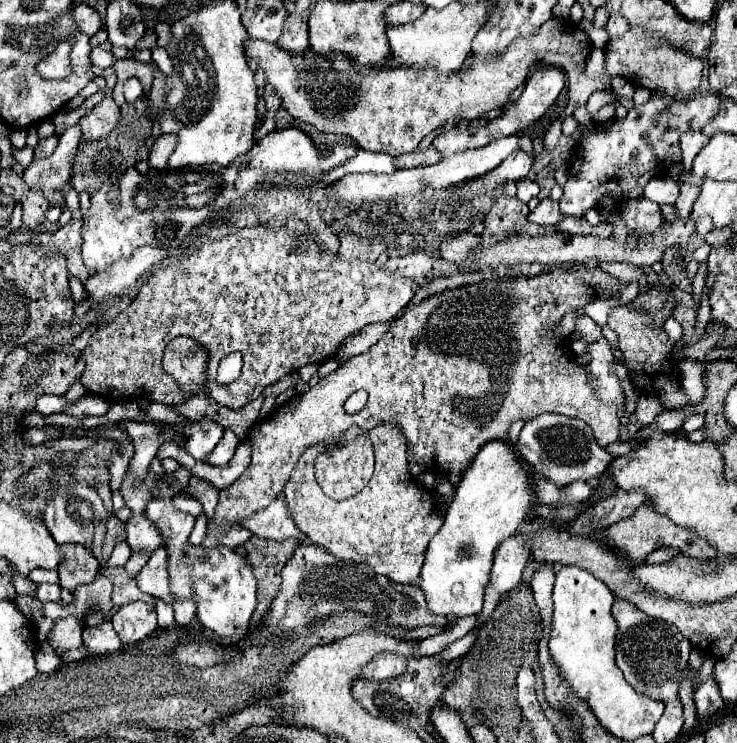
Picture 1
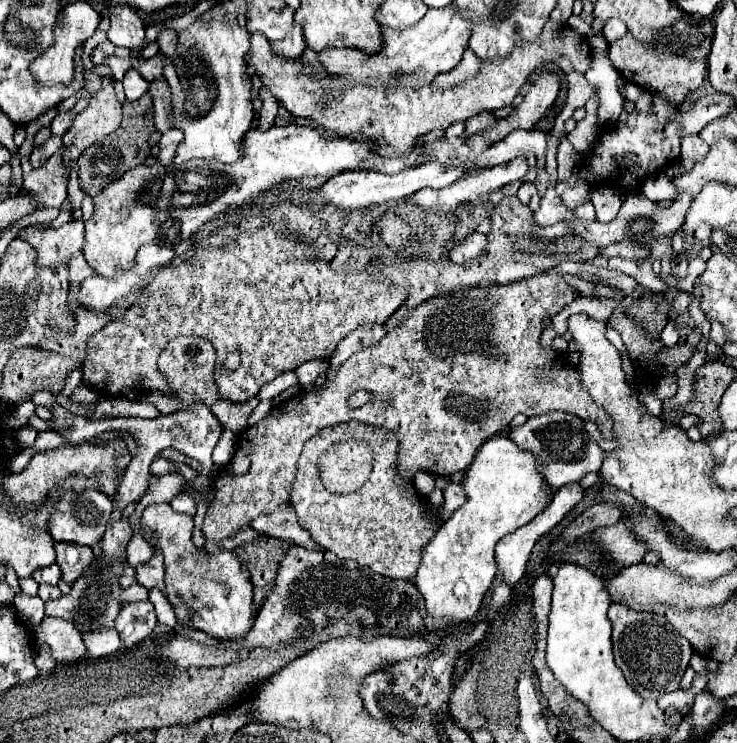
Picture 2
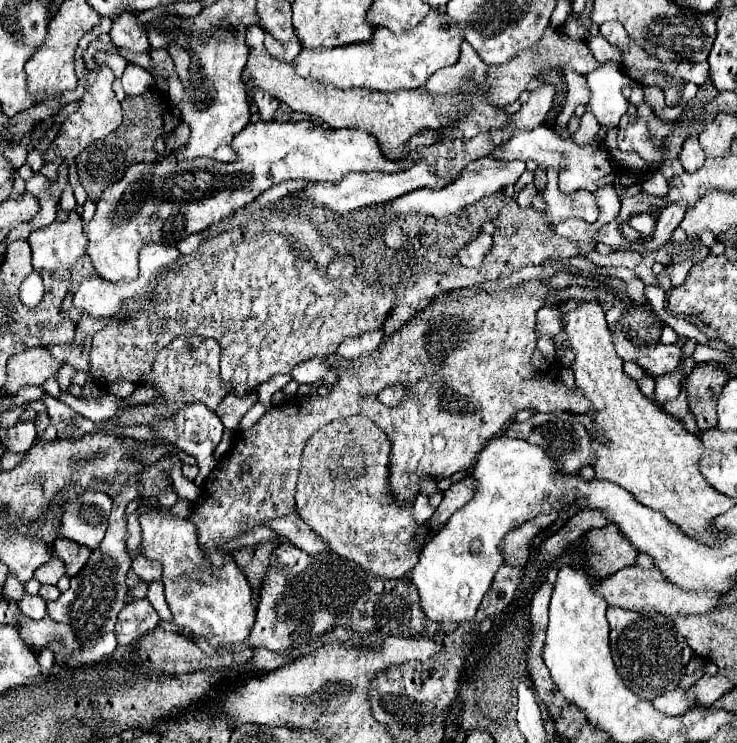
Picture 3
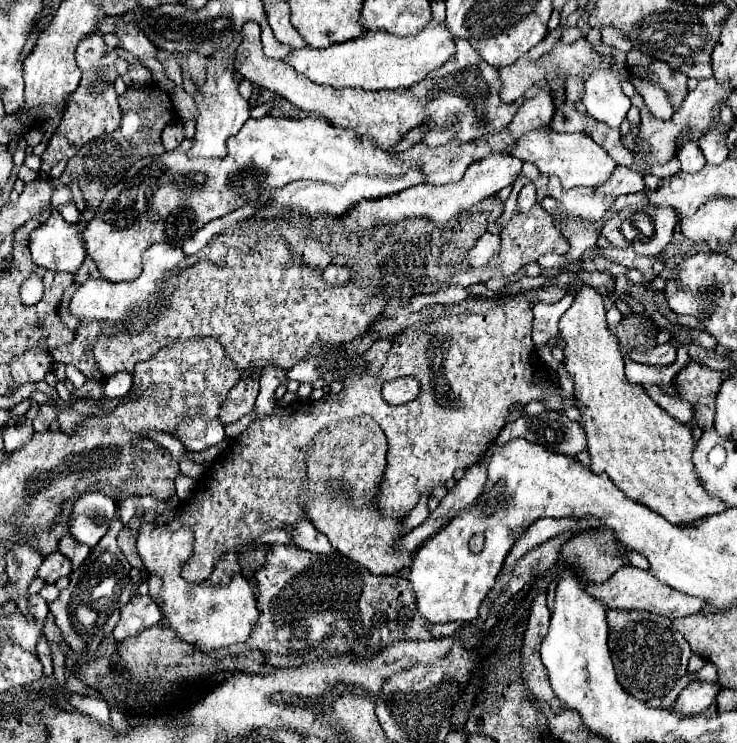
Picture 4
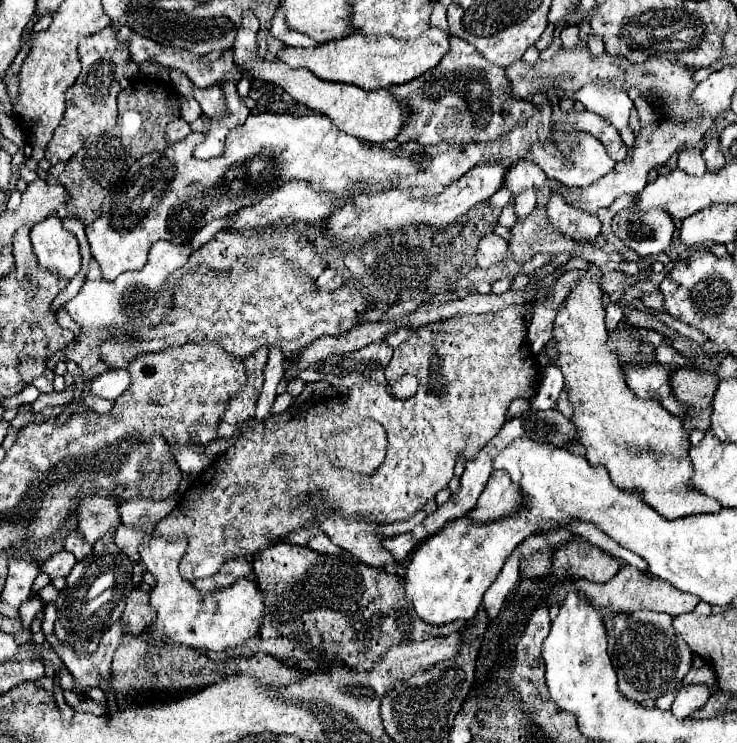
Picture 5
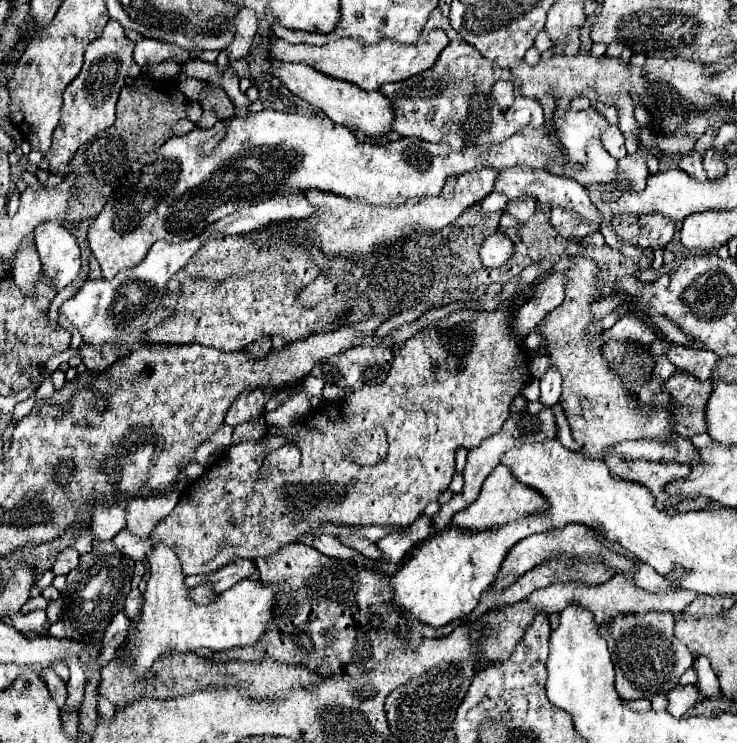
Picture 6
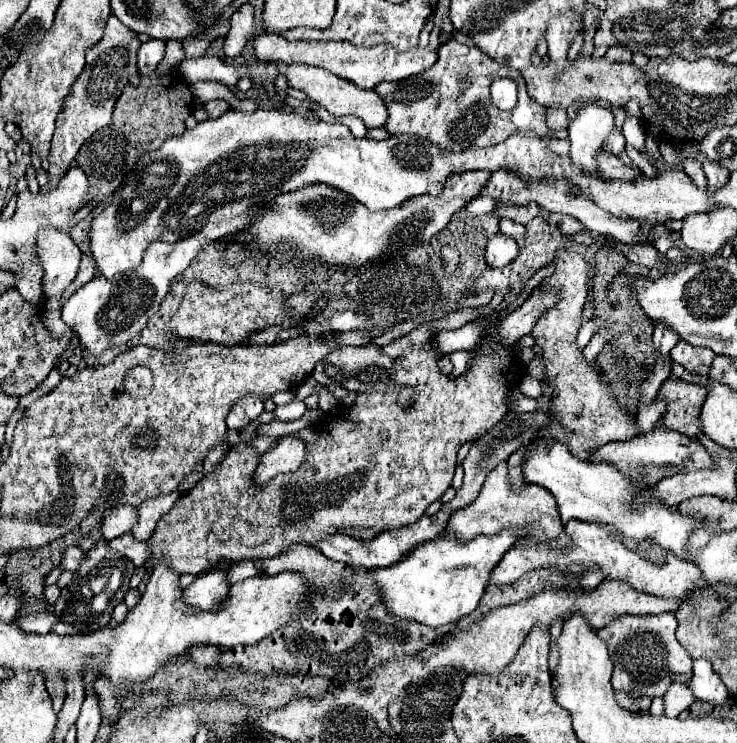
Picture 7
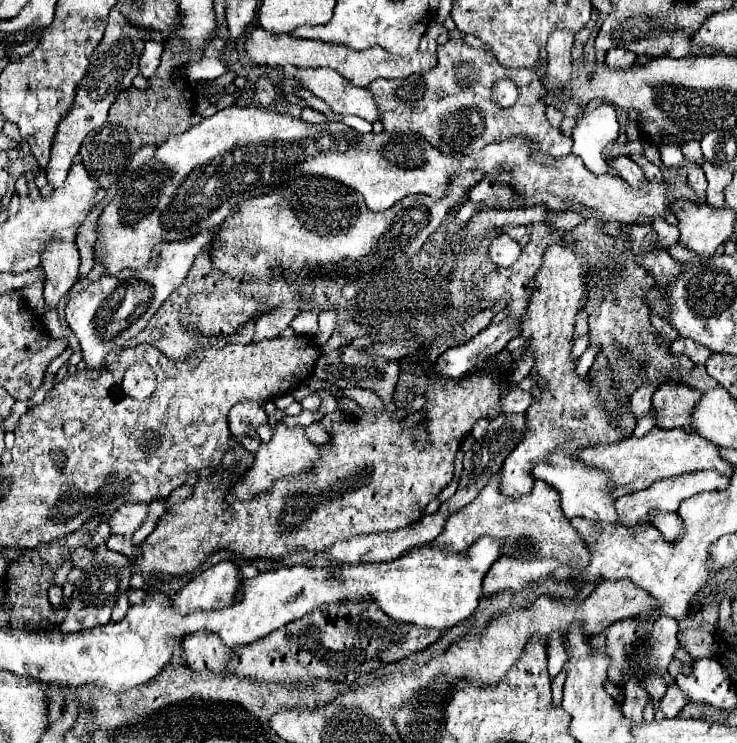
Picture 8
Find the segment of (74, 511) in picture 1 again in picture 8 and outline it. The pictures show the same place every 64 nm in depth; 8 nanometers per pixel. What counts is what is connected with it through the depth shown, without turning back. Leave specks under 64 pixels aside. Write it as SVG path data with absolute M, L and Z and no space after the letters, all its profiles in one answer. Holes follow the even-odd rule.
M124 504L112 516L112 534L128 534L132 536L148 516L148 504Z

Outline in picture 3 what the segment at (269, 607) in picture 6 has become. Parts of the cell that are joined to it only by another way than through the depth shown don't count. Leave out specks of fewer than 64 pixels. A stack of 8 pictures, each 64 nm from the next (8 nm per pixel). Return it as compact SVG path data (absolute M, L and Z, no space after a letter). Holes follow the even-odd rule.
M150 508L140 516L142 526L142 554L148 560L162 564L162 582L166 602L172 612L172 622L184 634L202 636L212 646L240 644L248 638L256 606L252 604L252 590L240 568L226 558L224 566L214 570L202 558L196 542L196 526L188 518L170 516L166 508Z

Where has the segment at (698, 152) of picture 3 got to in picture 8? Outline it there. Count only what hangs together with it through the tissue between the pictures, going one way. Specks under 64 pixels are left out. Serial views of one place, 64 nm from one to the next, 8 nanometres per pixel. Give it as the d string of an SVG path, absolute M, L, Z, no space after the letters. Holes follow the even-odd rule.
M688 164L686 170L688 170L688 186L694 190L698 204L706 204L706 184L708 182L706 182L706 176L700 164Z

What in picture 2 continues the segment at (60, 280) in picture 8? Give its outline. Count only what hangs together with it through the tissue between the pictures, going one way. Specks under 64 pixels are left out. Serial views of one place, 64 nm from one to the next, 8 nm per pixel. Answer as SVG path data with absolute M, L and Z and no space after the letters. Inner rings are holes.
M72 220L60 228L44 228L34 230L30 234L32 248L36 250L36 264L40 268L54 268L60 264L68 264L70 258L82 252L84 240L84 222Z

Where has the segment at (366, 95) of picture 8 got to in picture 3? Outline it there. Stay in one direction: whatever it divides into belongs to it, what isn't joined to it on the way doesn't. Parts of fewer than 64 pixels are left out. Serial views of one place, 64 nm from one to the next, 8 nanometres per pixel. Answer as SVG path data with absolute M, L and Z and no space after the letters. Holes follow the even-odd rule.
M250 26L246 30L246 42L250 48L246 72L256 82L258 88L270 92L280 102L288 104L296 112L310 114L324 122L330 128L356 128L372 134L384 154L392 154L396 158L404 158L408 150L404 142L410 140L424 128L442 128L448 126L454 112L458 110L452 104L452 96L432 96L422 90L396 90L396 92L376 92L366 88L352 88L352 90L338 90L334 86L324 86L320 82L306 80L294 72L294 66L288 62L280 62L272 58L264 48L264 32L260 26ZM404 154L404 156L402 156Z

